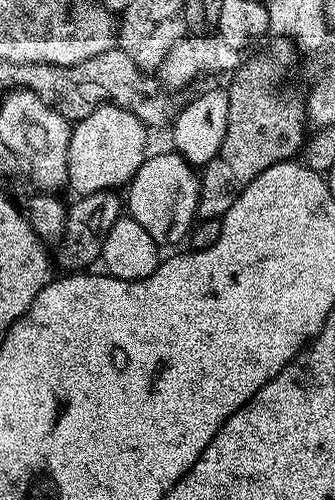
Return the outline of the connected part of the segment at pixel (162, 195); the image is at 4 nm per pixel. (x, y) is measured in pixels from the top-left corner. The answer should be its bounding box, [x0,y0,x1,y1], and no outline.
[126,151,200,246]

